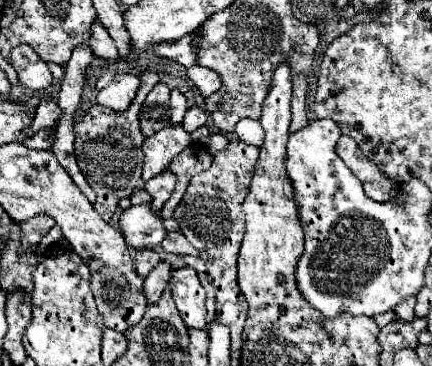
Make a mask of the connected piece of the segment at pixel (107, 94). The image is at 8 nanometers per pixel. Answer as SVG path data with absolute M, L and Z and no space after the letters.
M125 72L125 74L119 74L117 80L113 80L107 88L99 90L97 94L97 102L101 106L107 106L111 110L125 110L129 106L129 102L135 98L135 92L141 84L141 78L139 74L133 74L133 72Z

